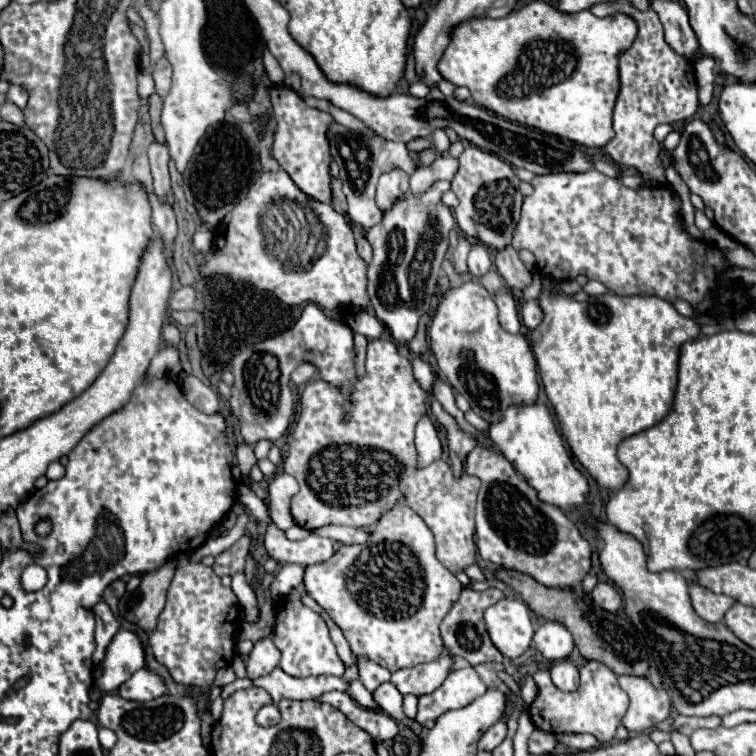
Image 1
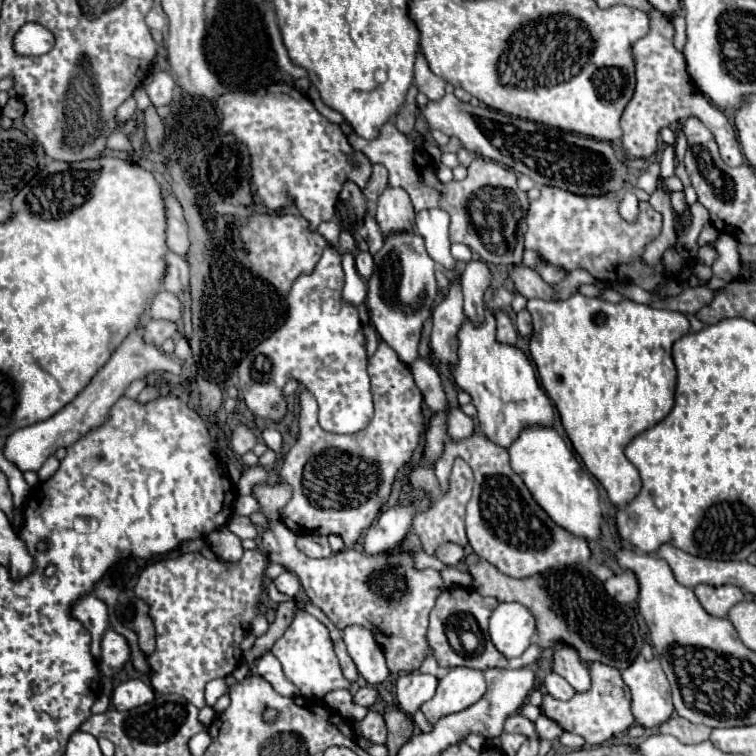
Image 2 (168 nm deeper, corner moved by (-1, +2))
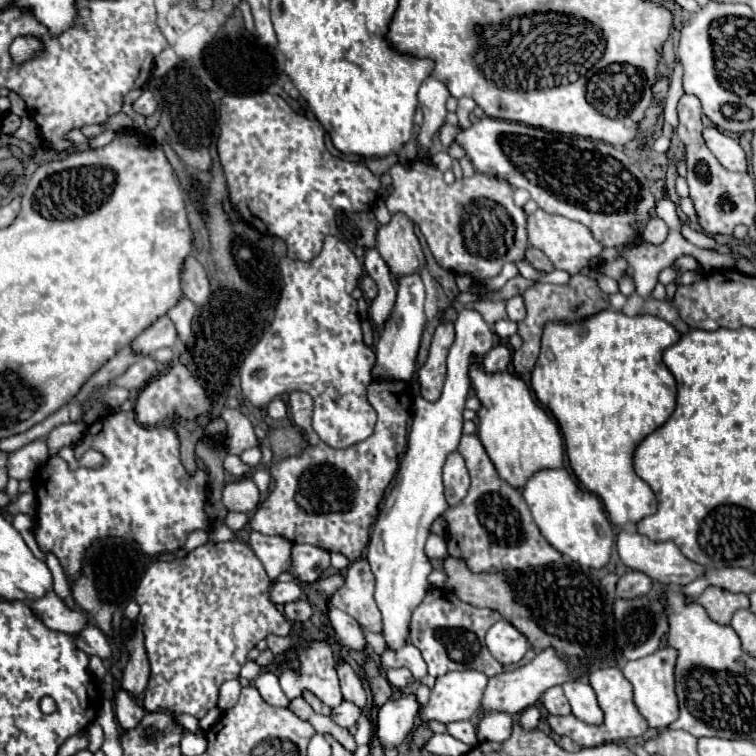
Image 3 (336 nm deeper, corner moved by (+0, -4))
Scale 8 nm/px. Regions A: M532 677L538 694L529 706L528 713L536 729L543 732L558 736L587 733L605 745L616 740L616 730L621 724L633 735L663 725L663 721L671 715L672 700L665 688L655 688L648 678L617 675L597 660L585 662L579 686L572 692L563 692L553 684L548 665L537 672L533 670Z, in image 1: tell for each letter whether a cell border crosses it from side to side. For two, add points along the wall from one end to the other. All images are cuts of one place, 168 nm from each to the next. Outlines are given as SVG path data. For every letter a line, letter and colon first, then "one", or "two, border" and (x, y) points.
A: two, border (618, 675), (617, 683), (629, 700), (621, 719), (622, 723)

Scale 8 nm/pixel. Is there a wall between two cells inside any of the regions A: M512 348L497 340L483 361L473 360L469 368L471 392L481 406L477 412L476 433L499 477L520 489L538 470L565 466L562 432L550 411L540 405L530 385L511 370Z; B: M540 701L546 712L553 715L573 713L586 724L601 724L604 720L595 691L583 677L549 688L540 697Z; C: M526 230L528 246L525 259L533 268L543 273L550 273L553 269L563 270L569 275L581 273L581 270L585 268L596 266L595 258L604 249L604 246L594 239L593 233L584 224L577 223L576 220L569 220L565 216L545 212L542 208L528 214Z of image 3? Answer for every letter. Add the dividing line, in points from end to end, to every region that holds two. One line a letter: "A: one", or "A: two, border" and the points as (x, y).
A: two, border (483, 361), (482, 363), (488, 371), (510, 370)
B: two, border (562, 685), (564, 696), (572, 712)
C: two, border (528, 245), (537, 247), (548, 258), (554, 268)

